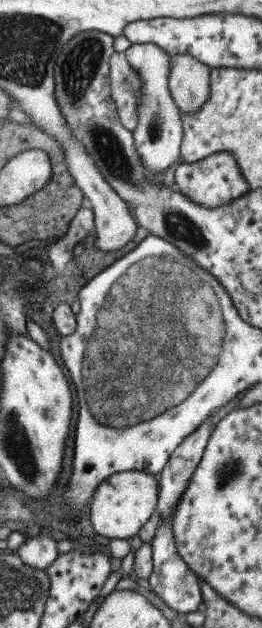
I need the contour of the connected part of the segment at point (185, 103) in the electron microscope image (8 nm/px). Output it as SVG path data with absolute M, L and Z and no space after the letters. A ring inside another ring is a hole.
M169 54L167 92L183 114L199 110L208 97L210 67L187 54Z

